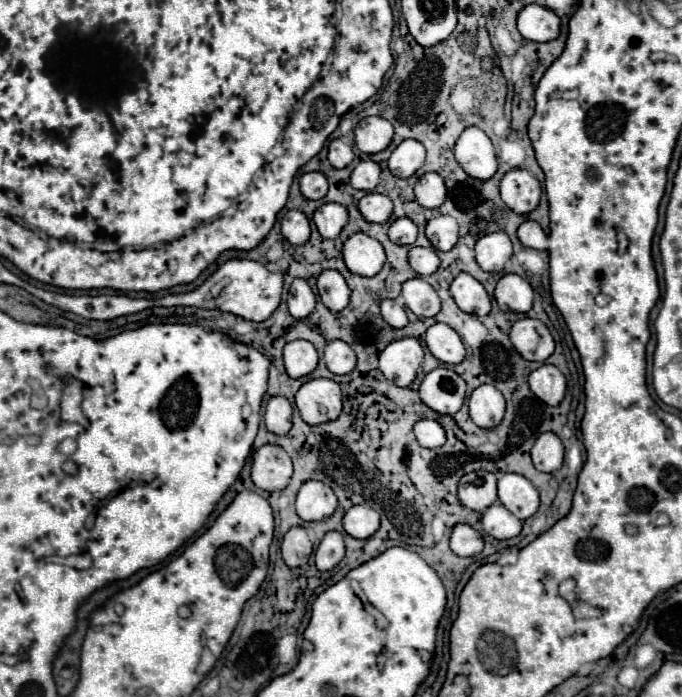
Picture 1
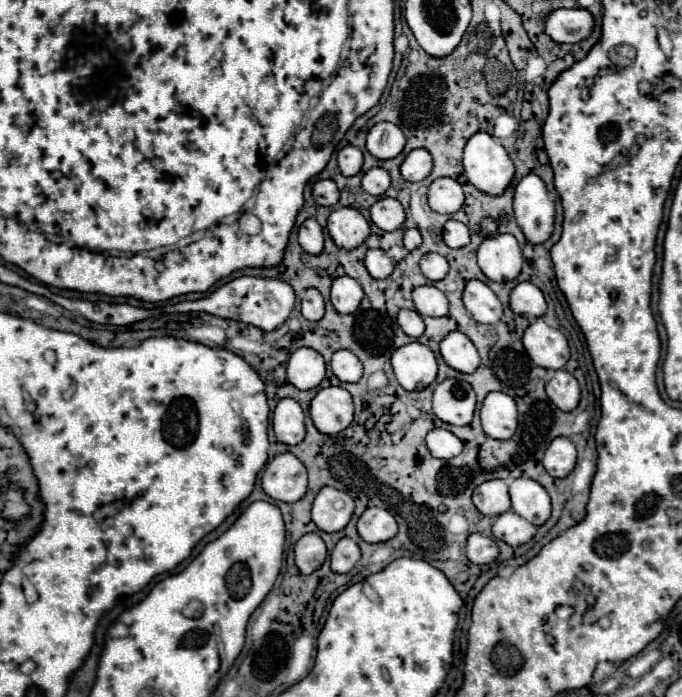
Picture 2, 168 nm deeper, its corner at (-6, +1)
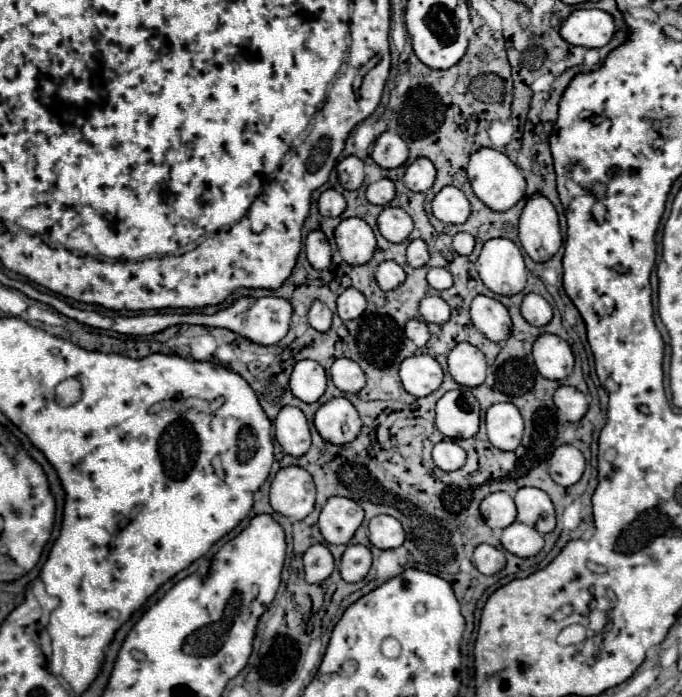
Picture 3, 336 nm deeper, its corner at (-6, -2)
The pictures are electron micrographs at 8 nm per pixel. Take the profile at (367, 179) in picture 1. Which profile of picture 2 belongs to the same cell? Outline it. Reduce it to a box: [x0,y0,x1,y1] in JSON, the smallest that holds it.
[363,167,391,197]

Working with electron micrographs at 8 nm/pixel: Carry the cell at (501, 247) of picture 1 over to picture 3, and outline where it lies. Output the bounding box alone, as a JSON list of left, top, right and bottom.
[477,238,527,296]

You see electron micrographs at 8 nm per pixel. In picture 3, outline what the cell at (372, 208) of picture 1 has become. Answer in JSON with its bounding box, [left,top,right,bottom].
[377,206,413,242]

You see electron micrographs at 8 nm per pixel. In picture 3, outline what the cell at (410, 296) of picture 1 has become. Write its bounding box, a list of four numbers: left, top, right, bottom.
[419,296,451,324]

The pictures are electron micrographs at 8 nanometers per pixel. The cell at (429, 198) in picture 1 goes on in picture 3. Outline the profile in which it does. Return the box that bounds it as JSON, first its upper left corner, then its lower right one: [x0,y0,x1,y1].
[431,186,471,224]

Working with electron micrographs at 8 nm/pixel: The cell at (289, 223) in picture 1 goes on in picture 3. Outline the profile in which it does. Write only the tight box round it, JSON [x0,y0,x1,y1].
[305,230,331,268]

